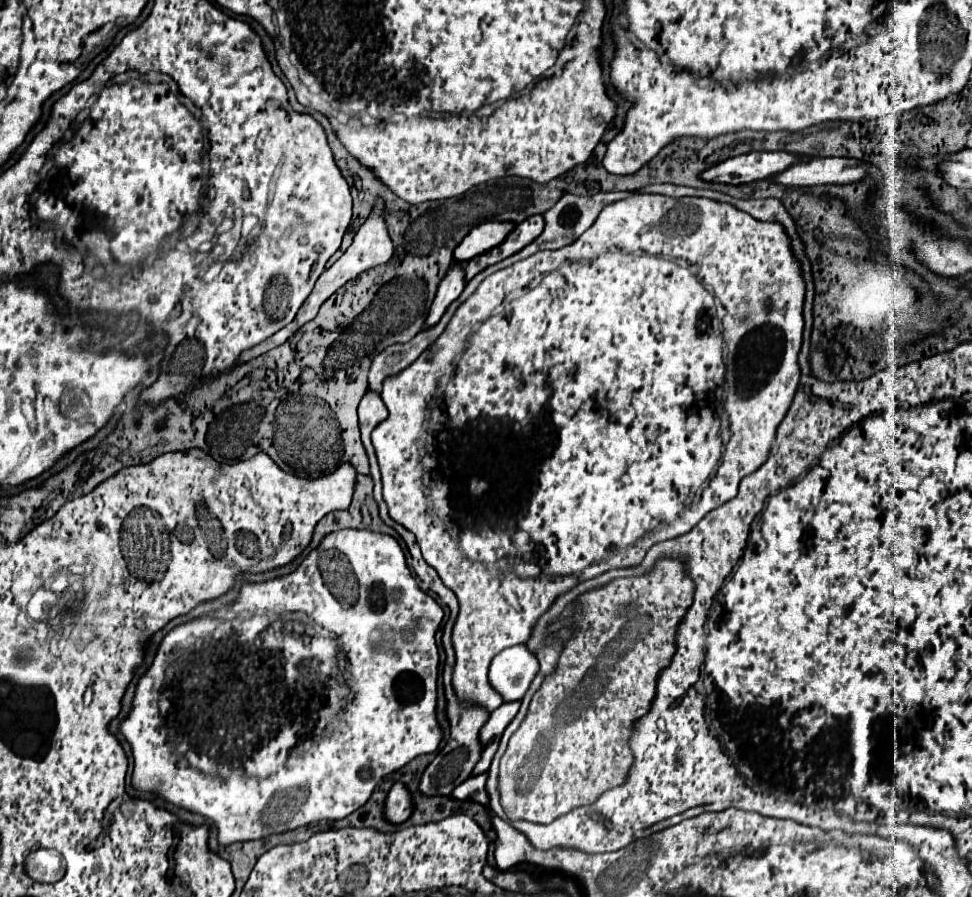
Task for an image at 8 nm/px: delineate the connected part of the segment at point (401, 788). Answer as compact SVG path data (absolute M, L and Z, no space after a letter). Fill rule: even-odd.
M395 783L385 801L385 817L393 823L403 823L413 813L413 795L409 793L407 785Z

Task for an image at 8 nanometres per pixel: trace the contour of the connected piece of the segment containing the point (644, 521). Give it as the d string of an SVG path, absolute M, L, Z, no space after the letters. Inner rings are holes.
M633 193L623 201L607 205L599 213L597 221L575 243L558 250L537 251L537 255L517 261L511 267L499 269L487 279L483 279L481 285L475 289L475 293L459 305L449 325L435 339L435 343L431 343L401 373L391 375L383 381L381 397L389 409L389 417L381 421L373 431L373 447L383 477L383 499L389 507L389 515L417 537L423 559L439 573L441 581L451 591L455 591L459 599L461 609L457 623L453 627L453 647L457 653L453 683L459 699L485 703L489 711L495 711L503 703L503 697L489 683L491 659L499 651L527 641L539 617L549 611L549 607L557 601L557 597L571 591L581 581L593 579L605 571L639 565L655 543L685 535L709 511L733 499L737 495L739 481L745 475L755 473L765 463L773 447L777 427L785 419L801 381L801 369L797 359L803 343L803 325L805 325L803 321L805 279L801 275L799 265L791 257L793 255L791 241L783 229L785 227L777 221L759 221L747 215L745 211L733 207L731 203L723 203L707 197L675 199L659 193ZM673 213L675 213L675 227L667 223ZM508 295L509 303L503 307L501 304L506 301ZM481 319L487 321L479 327L477 333L473 333L473 339L469 339L469 331L475 331ZM723 345L727 351L725 363L723 363ZM719 383L725 383L723 401L731 427L731 439L727 443L723 443L721 417L707 403L707 397L713 397ZM531 427L557 427L557 437L553 435L553 429L531 429ZM503 443L537 443L537 445L503 445Z

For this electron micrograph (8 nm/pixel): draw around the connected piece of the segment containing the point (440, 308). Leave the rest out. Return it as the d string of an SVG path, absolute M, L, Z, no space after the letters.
M453 261L449 271L447 271L447 275L439 283L439 289L437 289L435 301L433 301L431 309L429 309L425 327L431 327L431 325L435 325L441 319L441 315L445 313L449 303L459 297L463 287L465 287L465 267L463 267L463 263Z

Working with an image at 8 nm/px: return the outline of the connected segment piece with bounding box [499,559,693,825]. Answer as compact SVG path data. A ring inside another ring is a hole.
M663 559L649 575L611 581L601 589L581 595L577 605L563 613L561 623L573 621L577 633L561 653L561 667L557 667L533 695L529 713L511 735L509 747L501 759L499 791L501 805L509 819L545 825L575 807L593 803L603 791L623 783L625 771L629 771L633 763L633 755L627 747L631 735L629 723L649 711L657 671L661 669L661 663L673 655L673 633L691 601L693 581L685 577L681 561Z

